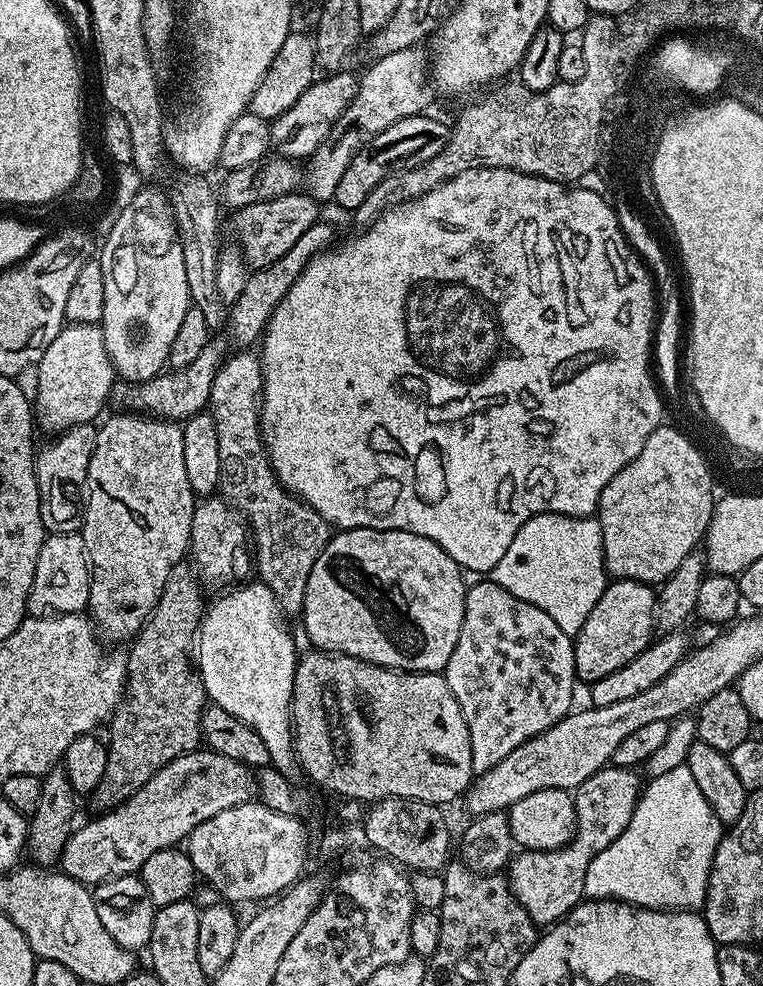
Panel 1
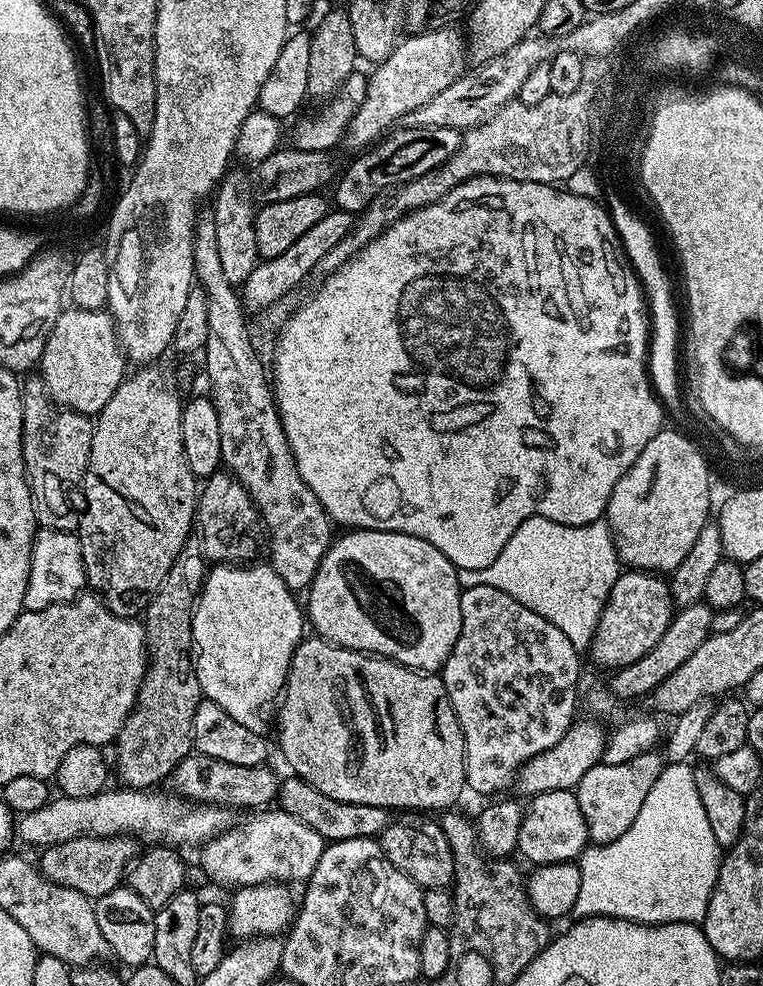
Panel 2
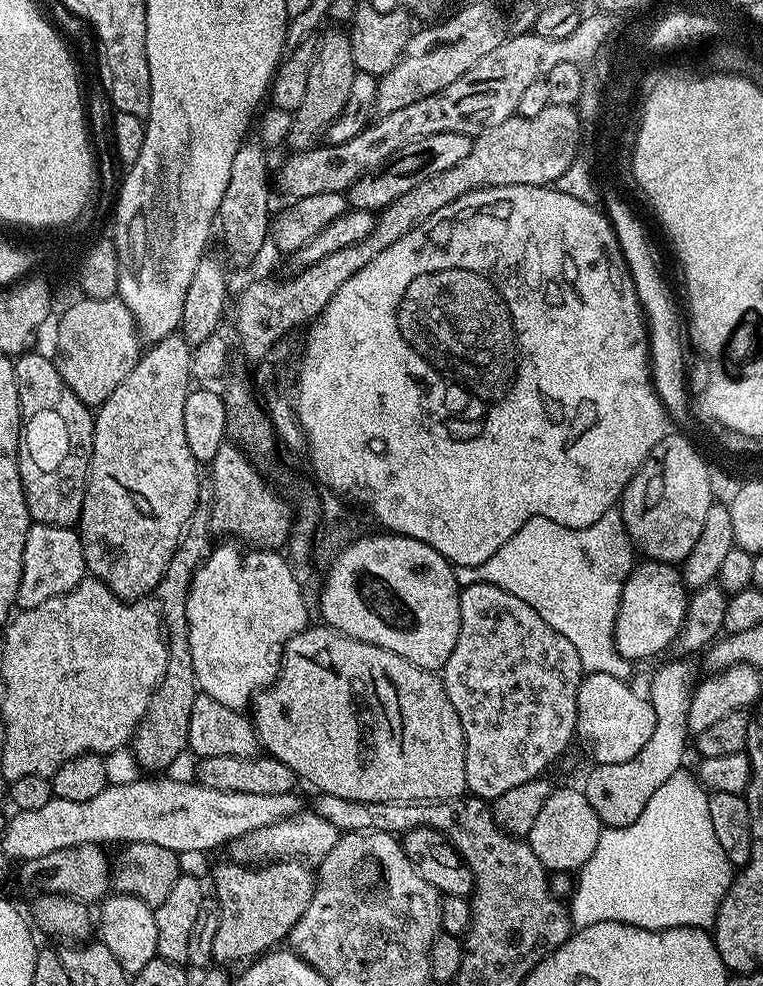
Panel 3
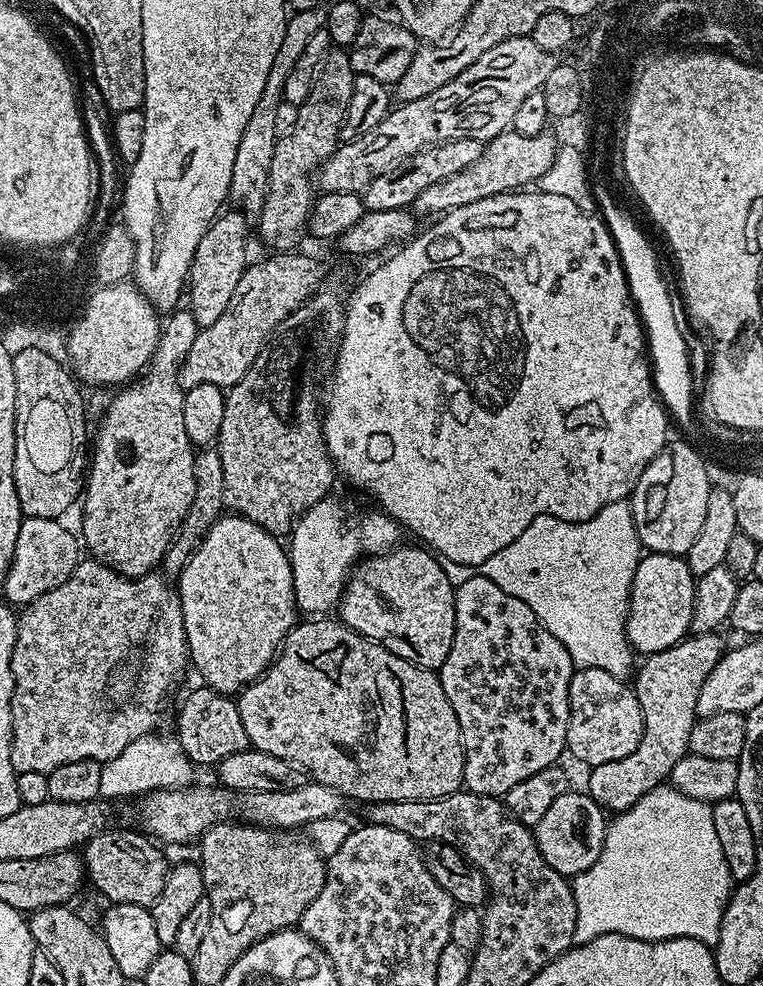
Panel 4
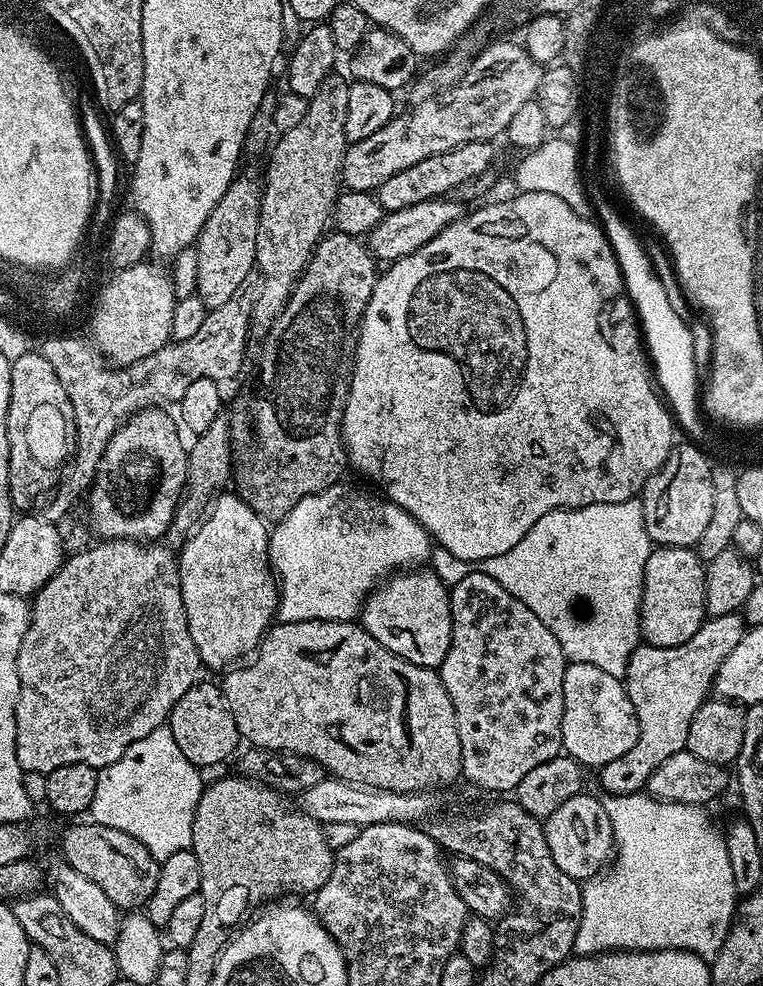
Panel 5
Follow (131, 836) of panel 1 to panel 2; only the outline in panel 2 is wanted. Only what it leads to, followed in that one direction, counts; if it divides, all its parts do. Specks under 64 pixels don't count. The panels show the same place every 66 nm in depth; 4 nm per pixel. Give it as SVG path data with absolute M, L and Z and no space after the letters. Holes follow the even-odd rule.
M193 754L187 756L174 769L170 777L170 788L175 795L187 798L198 804L218 804L221 806L229 806L236 810L239 810L240 807L248 808L244 810L264 810L271 805L268 804L271 800L273 803L277 799L280 792L280 782L281 777L279 775L275 776L268 769L268 766L264 764L259 764L258 766L234 766L234 762L222 762L218 758ZM79 836L70 838L61 844L52 844L39 853L38 867L42 875L58 886L70 886L70 890L78 890L90 898L99 898L110 890L121 887L130 861L138 855L137 841L130 836Z

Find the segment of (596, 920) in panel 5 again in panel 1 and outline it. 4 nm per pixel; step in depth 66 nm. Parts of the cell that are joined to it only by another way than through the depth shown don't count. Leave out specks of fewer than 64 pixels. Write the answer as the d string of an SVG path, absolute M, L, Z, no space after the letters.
M687 764L653 776L639 793L630 826L592 857L584 895L589 900L620 900L637 908L703 909L721 835L720 820L698 790Z

